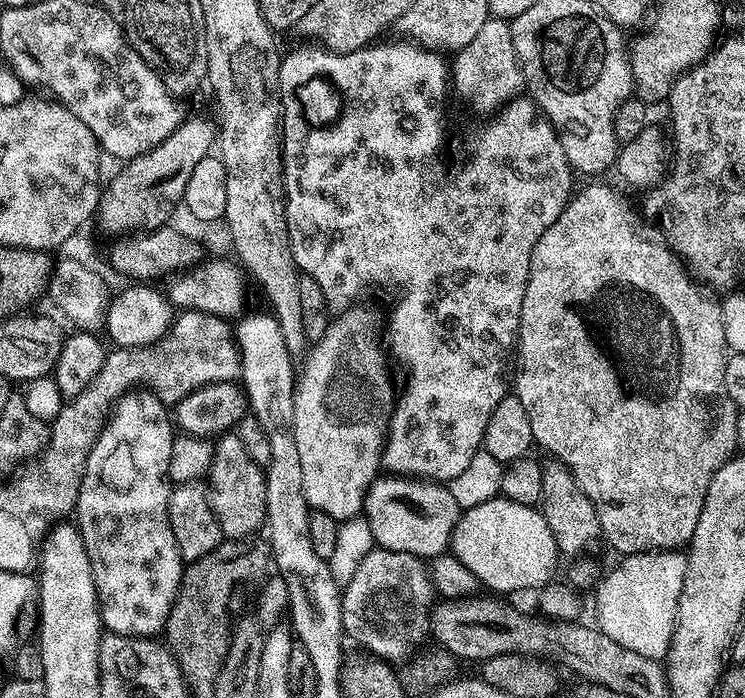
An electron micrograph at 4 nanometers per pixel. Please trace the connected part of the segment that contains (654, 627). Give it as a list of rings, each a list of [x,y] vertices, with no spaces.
[[[657,550],[643,553],[639,557],[640,568],[616,568],[612,572],[612,588],[597,587],[596,620],[601,632],[604,632],[618,646],[626,646],[626,650],[634,650],[634,654],[646,654],[646,658],[663,661],[668,655],[668,647],[672,641],[672,631],[676,628],[676,611],[682,594],[682,582],[686,578],[687,555],[680,550]]]

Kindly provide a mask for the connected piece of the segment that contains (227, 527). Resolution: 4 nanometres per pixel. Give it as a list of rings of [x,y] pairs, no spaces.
[[[224,434],[215,441],[212,465],[206,477],[208,500],[218,518],[221,537],[229,540],[247,540],[266,524],[265,469],[246,450],[243,439],[236,434]]]

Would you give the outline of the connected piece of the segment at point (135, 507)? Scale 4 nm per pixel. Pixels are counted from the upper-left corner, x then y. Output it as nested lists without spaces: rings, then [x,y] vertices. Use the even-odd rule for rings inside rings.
[[[133,390],[128,392],[116,404],[112,415],[108,418],[107,424],[105,424],[103,430],[100,432],[100,437],[94,442],[94,446],[90,450],[88,461],[86,462],[86,470],[84,471],[82,486],[78,494],[74,520],[80,529],[80,537],[90,558],[90,570],[92,571],[94,586],[96,587],[96,603],[100,606],[100,618],[103,627],[107,631],[116,632],[120,636],[131,636],[133,638],[159,637],[165,631],[168,615],[179,593],[180,580],[184,573],[185,565],[180,558],[178,542],[174,542],[174,530],[170,530],[170,518],[168,517],[168,493],[170,491],[168,467],[170,466],[173,439],[174,420],[166,405],[153,392]]]

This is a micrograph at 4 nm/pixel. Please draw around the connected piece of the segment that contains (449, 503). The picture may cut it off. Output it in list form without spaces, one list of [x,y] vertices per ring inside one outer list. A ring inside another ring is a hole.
[[[382,474],[365,492],[362,514],[370,526],[373,543],[396,553],[410,553],[428,560],[443,555],[462,509],[447,485],[428,478]]]

